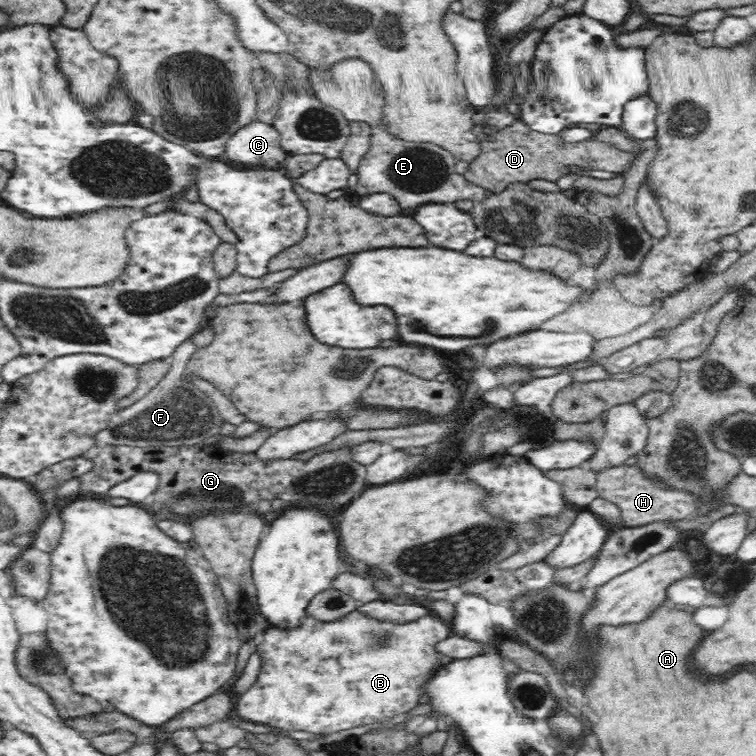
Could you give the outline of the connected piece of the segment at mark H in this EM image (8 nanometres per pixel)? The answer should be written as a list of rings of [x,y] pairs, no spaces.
[[[636,464],[633,466],[618,465],[614,468],[604,469],[596,477],[597,494],[613,502],[620,508],[624,517],[624,526],[637,527],[656,522],[674,522],[693,518],[700,508],[694,495],[680,490],[664,489],[662,483],[650,481]]]

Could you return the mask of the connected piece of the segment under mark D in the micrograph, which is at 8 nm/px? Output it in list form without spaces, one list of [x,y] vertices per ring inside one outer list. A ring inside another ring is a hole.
[[[474,108],[472,123],[482,124],[484,131],[491,133],[493,141],[480,141],[481,153],[468,165],[468,170],[463,175],[466,180],[487,191],[500,192],[507,184],[527,183],[536,178],[556,183],[563,174],[574,172],[574,168],[568,170],[568,166],[576,166],[580,170],[606,170],[623,174],[637,157],[636,154],[615,150],[608,143],[592,139],[562,143],[558,135],[536,132],[520,120],[502,131],[494,131],[486,124],[485,113],[479,111],[479,108]]]

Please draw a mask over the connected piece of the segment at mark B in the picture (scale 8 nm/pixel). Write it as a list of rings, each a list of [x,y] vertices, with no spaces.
[[[358,610],[352,611],[344,615],[336,621],[319,621],[313,616],[308,615],[303,623],[294,628],[282,628],[270,626],[266,629],[260,644],[257,645],[256,652],[262,659],[261,673],[258,675],[258,680],[241,696],[236,702],[234,716],[246,722],[251,722],[256,725],[264,725],[279,729],[279,731],[288,731],[292,736],[299,736],[302,732],[328,732],[328,734],[336,734],[340,730],[348,730],[348,728],[356,728],[356,726],[368,726],[386,718],[401,718],[406,717],[406,713],[416,708],[423,701],[424,688],[441,668],[441,654],[436,651],[436,644],[446,640],[452,634],[452,626],[444,623],[444,620],[437,617],[435,614],[428,614],[420,617],[418,620],[410,621],[409,623],[392,623],[392,621],[379,621],[364,615],[364,612]]]

